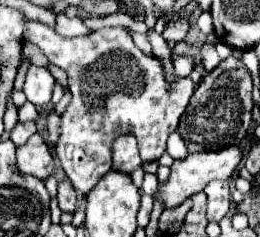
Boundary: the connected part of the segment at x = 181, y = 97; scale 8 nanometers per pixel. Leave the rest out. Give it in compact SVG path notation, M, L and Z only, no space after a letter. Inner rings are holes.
M26 19L24 39L38 45L40 51L48 57L48 61L52 65L64 69L68 75L68 87L72 93L72 101L66 107L66 111L62 113L62 135L56 145L56 157L58 157L66 177L72 181L72 185L78 193L86 195L96 185L96 179L100 179L100 175L104 175L112 169L112 143L118 135L124 135L124 133L136 135L142 161L156 161L164 155L166 139L170 133L174 133L178 129L180 115L184 113L184 109L196 89L196 85L192 83L190 77L174 77L172 81L168 81L160 61L154 55L142 53L134 43L132 33L120 31L120 27L98 29L84 37L66 39L66 37L60 37L52 27Z

